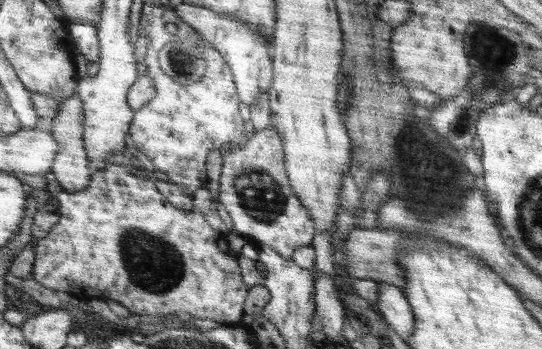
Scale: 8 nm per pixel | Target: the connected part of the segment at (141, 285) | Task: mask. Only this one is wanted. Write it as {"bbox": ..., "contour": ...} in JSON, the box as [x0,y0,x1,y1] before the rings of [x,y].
{"bbox":[32,164,249,323],"contour":[[[111,164],[111,166],[94,172],[92,182],[87,188],[77,192],[61,191],[55,197],[55,205],[58,208],[58,213],[61,218],[55,224],[49,234],[44,239],[39,240],[36,246],[36,258],[33,263],[32,278],[40,285],[47,287],[53,291],[61,291],[74,296],[79,293],[86,294],[87,296],[95,296],[97,299],[115,300],[127,308],[131,313],[145,314],[145,315],[161,315],[171,312],[187,312],[194,318],[209,318],[220,323],[239,323],[246,319],[244,314],[245,310],[245,297],[249,293],[249,286],[243,282],[241,274],[239,274],[239,266],[237,260],[237,253],[231,254],[227,248],[228,242],[225,244],[219,238],[219,232],[213,230],[209,223],[204,218],[202,213],[197,213],[195,210],[185,211],[179,210],[173,205],[156,187],[155,177],[147,175],[143,172],[137,176],[129,174],[127,170],[123,170],[123,165]]]}

